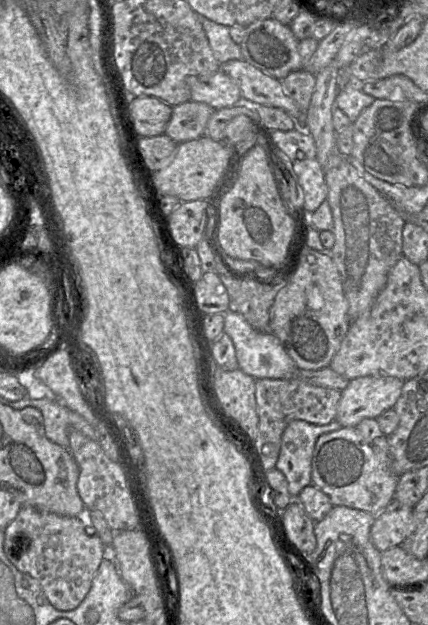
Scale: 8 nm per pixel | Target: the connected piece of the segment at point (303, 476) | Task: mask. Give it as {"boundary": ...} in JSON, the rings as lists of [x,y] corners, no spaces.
{"boundary":[[[293,420],[287,425],[275,467],[285,475],[293,498],[298,498],[302,489],[312,484],[312,456],[317,439],[341,427],[336,420],[326,425]]]}

